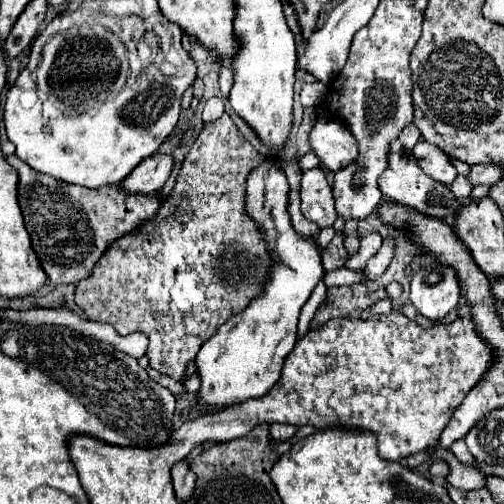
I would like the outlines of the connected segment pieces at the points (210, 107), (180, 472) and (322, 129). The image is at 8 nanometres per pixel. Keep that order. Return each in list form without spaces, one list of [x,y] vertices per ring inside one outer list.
[[[212,97],[212,99],[208,99],[206,105],[204,105],[202,119],[204,119],[204,123],[210,123],[210,121],[220,119],[222,113],[224,113],[224,103],[222,103],[222,99],[220,99],[220,97]]]
[[[180,461],[180,463],[174,465],[174,469],[172,469],[172,483],[174,483],[174,493],[176,493],[178,501],[184,503],[184,501],[188,501],[192,497],[194,487],[196,487],[196,477],[190,471],[186,461]]]
[[[320,115],[310,133],[312,151],[330,171],[340,171],[358,159],[356,137],[338,121]]]

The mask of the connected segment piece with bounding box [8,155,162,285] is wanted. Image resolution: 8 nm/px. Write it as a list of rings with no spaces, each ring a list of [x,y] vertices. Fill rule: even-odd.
[[[10,155],[8,161],[12,161],[12,167],[20,175],[18,199],[34,253],[54,285],[76,285],[90,277],[92,269],[108,251],[108,247],[122,235],[156,217],[158,207],[162,205],[160,191],[150,195],[128,193],[120,185],[86,189],[62,183],[50,175],[42,175],[16,155]]]

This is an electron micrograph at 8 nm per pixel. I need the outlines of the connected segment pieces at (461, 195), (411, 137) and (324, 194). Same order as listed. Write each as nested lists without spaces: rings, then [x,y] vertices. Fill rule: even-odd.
[[[458,175],[458,177],[454,179],[454,183],[450,185],[450,189],[452,189],[452,193],[454,193],[458,199],[466,201],[466,199],[470,197],[470,191],[472,191],[472,183],[470,183],[466,177]]]
[[[410,123],[410,125],[406,125],[404,129],[402,129],[402,133],[400,133],[400,143],[402,143],[402,147],[406,149],[406,151],[410,151],[418,141],[420,141],[420,131],[418,131],[418,127],[414,125],[414,123]]]
[[[320,167],[304,171],[300,195],[302,195],[300,211],[306,219],[314,221],[320,229],[334,225],[336,221],[334,199],[330,193],[330,185],[326,181],[326,175]]]

